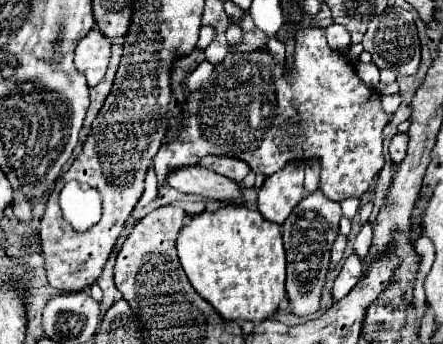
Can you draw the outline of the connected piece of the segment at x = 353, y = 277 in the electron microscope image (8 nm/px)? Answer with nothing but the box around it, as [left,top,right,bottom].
[332,253,362,301]

